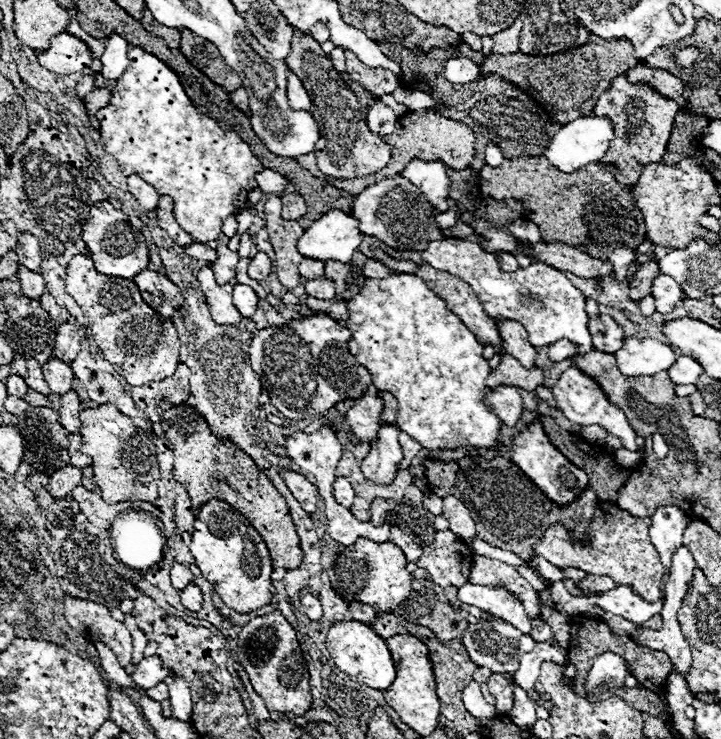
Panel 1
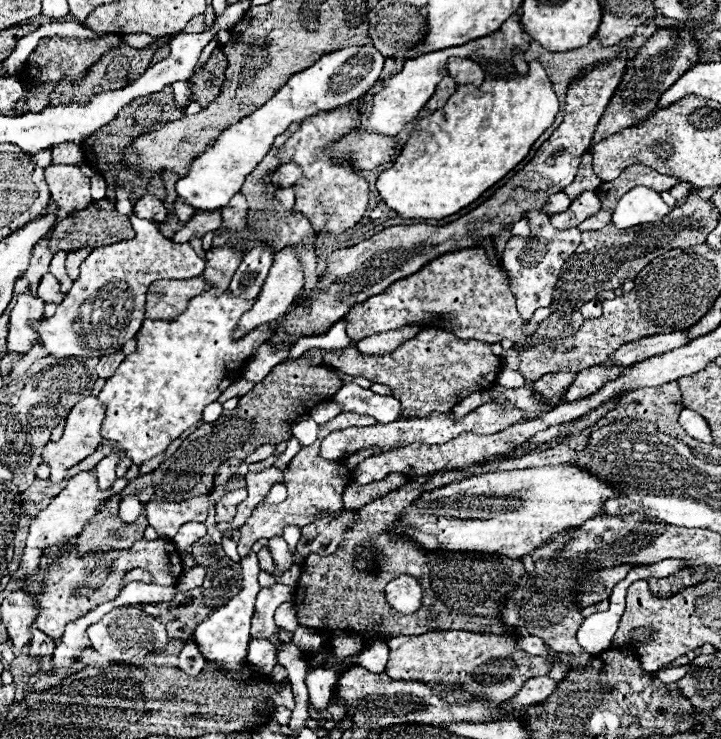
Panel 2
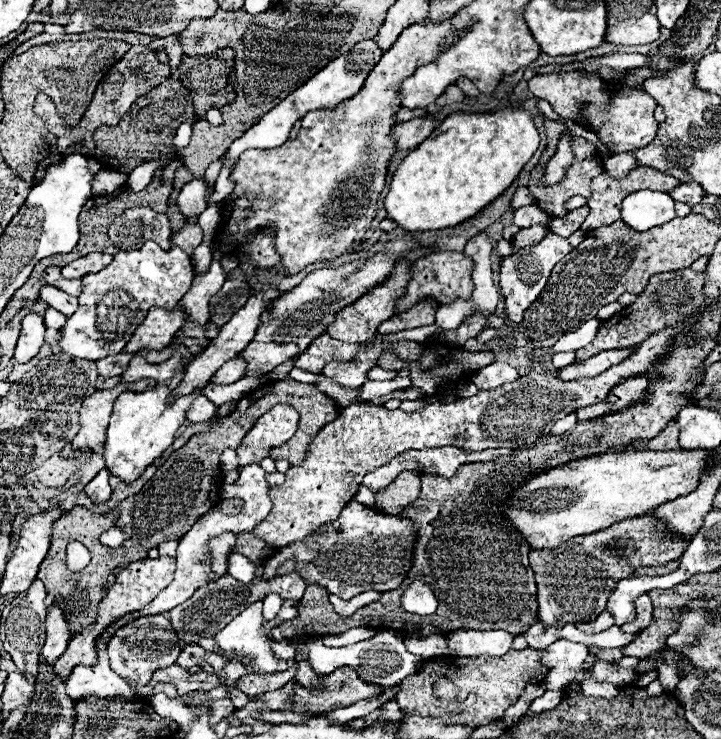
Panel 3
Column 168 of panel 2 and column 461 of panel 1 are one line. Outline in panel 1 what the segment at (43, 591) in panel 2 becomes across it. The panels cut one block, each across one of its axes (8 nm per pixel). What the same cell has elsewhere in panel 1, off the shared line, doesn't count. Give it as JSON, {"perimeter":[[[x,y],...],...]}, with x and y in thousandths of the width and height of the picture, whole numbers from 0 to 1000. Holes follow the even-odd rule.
{"perimeter":[[[616,717],[607,720],[602,733],[588,742],[588,750],[577,766],[591,769],[602,790],[610,790],[613,796],[638,796],[649,788],[655,747],[627,717]]]}

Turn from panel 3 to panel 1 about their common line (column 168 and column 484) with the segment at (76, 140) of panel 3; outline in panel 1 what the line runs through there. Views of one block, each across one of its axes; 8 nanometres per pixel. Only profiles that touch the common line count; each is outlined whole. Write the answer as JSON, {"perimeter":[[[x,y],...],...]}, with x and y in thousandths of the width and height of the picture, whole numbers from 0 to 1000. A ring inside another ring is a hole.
{"perimeter":[[[818,46],[818,54],[810,62],[763,76],[732,76],[721,69],[703,74],[682,72],[669,89],[669,100],[691,100],[702,108],[710,108],[721,122],[738,127],[738,133],[760,149],[768,165],[785,168],[804,157],[818,157],[827,135],[838,122],[846,119],[854,100],[863,100],[882,87],[888,87],[888,81],[879,78],[879,65],[871,54],[838,57]]]}

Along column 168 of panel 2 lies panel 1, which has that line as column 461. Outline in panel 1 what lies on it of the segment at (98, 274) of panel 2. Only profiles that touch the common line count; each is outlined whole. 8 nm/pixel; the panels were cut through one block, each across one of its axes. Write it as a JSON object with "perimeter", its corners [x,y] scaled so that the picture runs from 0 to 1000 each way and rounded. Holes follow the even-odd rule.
{"perimeter":[[[616,322],[596,327],[585,341],[585,355],[594,355],[605,365],[624,368],[627,373],[649,382],[671,419],[682,430],[707,430],[721,436],[730,444],[738,468],[760,468],[771,460],[785,457],[802,468],[804,482],[821,474],[813,403],[782,373],[779,365],[766,363],[755,355],[738,355],[732,363],[718,363],[716,368],[696,368],[688,344],[674,341],[663,327],[644,322]]]}

